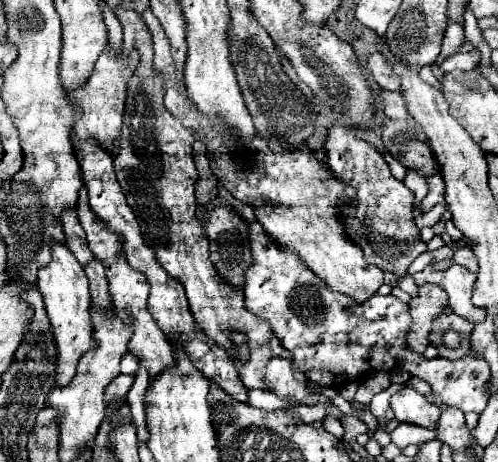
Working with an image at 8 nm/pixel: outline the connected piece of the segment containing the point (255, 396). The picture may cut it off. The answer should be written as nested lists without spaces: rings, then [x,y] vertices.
[[[248,390],[248,404],[254,406],[254,408],[262,408],[262,410],[276,410],[276,408],[296,406],[294,402],[292,404],[288,400],[284,402],[274,392],[264,392],[264,390]]]

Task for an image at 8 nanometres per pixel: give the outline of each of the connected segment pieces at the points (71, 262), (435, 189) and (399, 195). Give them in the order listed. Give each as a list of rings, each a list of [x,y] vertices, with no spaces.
[[[52,240],[50,250],[52,250],[50,264],[38,270],[38,288],[44,296],[44,306],[50,316],[54,340],[58,346],[56,382],[70,382],[70,378],[74,376],[74,362],[78,362],[78,358],[86,354],[90,346],[94,346],[94,342],[90,342],[90,320],[86,320],[86,310],[90,308],[90,290],[88,278],[82,266],[78,266],[78,260],[70,252],[70,248],[64,242]]]
[[[434,174],[428,178],[430,182],[430,192],[426,194],[426,198],[420,202],[420,210],[428,212],[432,206],[444,200],[444,182],[442,182],[442,174]]]
[[[332,124],[326,136],[326,164],[336,178],[346,180],[356,188],[356,198],[352,206],[344,206],[340,216],[346,236],[362,248],[364,258],[382,270],[404,276],[410,262],[426,252],[426,244],[420,240],[420,230],[412,222],[412,202],[414,194],[396,180],[384,154],[370,146],[366,140],[358,138],[354,128],[342,124]]]

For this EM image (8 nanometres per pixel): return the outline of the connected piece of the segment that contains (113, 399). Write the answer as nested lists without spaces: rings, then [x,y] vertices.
[[[120,374],[118,378],[114,378],[114,382],[110,382],[110,386],[106,388],[106,410],[110,410],[110,406],[122,406],[122,402],[126,402],[126,394],[134,378],[136,374]]]

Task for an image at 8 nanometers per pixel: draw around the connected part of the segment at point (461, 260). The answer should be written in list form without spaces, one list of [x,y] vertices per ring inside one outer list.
[[[448,232],[442,234],[442,240],[446,242],[446,246],[450,246],[450,248],[454,250],[452,260],[458,262],[458,264],[462,264],[462,266],[466,266],[472,274],[476,274],[476,270],[478,270],[478,262],[476,262],[476,258],[474,258],[474,252],[472,252],[470,248],[466,248],[466,246],[458,246],[458,242],[452,240]]]

